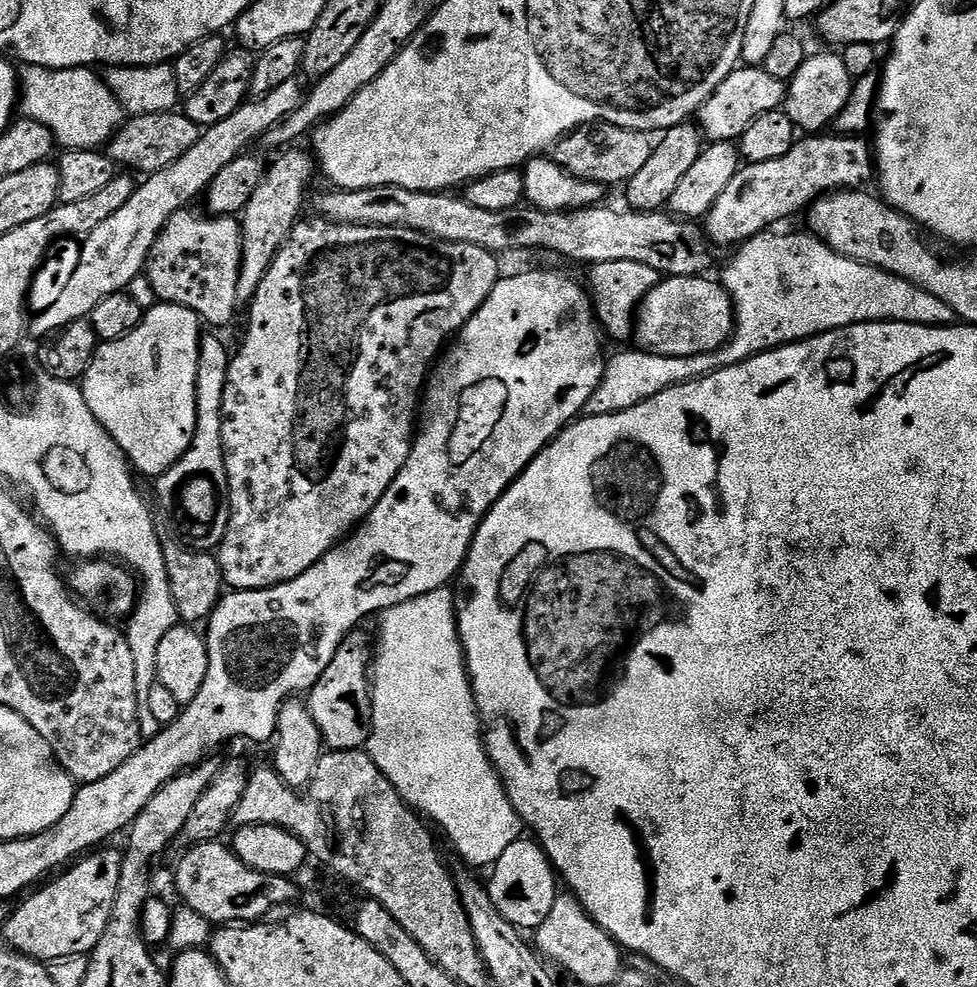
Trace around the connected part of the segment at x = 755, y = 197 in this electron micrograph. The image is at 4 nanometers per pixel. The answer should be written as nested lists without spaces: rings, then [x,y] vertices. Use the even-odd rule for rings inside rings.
[[[808,134],[797,139],[790,154],[782,154],[782,158],[773,158],[770,162],[757,164],[745,163],[734,174],[734,179],[722,190],[718,202],[709,210],[702,227],[708,234],[708,239],[713,245],[732,244],[739,246],[754,238],[760,232],[769,231],[779,220],[788,220],[795,212],[803,213],[814,201],[829,192],[841,190],[856,190],[868,179],[874,176],[874,148],[867,144],[864,136],[842,136],[839,134]]]

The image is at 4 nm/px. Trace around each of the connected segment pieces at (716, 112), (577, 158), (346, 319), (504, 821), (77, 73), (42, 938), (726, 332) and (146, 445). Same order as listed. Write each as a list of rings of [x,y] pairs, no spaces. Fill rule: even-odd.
[[[738,66],[706,98],[698,113],[698,127],[705,137],[712,142],[736,142],[762,114],[775,112],[784,103],[786,95],[785,81],[774,78],[761,67]]]
[[[597,122],[565,134],[554,146],[554,159],[558,166],[562,166],[580,180],[589,180],[605,186],[624,186],[630,178],[634,178],[634,174],[638,174],[638,170],[642,170],[642,166],[646,166],[653,147],[653,137],[647,132]]]
[[[327,218],[308,219],[301,219],[288,235],[270,270],[266,270],[266,278],[262,278],[258,294],[254,294],[251,304],[247,305],[248,325],[244,328],[244,341],[237,352],[235,349],[231,353],[226,394],[222,394],[222,446],[232,513],[226,538],[218,549],[218,559],[225,585],[241,592],[273,588],[298,578],[360,525],[372,513],[374,506],[378,506],[382,494],[390,490],[390,482],[398,478],[406,466],[406,458],[410,458],[422,393],[438,357],[445,351],[446,342],[459,333],[502,279],[497,253],[482,250],[482,246],[446,242],[409,228],[337,224]]]
[[[451,587],[439,588],[425,596],[410,598],[410,602],[402,602],[398,606],[389,608],[379,617],[380,641],[374,644],[374,675],[372,681],[372,735],[369,736],[366,751],[372,761],[390,778],[390,782],[400,792],[400,797],[407,802],[408,807],[415,810],[421,817],[427,818],[433,825],[437,824],[448,835],[450,843],[456,847],[456,852],[473,869],[495,865],[506,848],[521,839],[522,821],[520,815],[514,810],[504,783],[492,765],[488,750],[484,746],[484,738],[480,727],[480,717],[476,711],[476,700],[472,696],[472,682],[468,679],[468,663],[464,660],[464,647],[460,641],[460,630],[456,626],[456,597]]]
[[[25,64],[18,72],[18,112],[21,117],[42,122],[61,149],[100,150],[126,119],[118,98],[99,71],[92,68],[47,68]]]
[[[96,850],[77,859],[67,871],[60,874],[65,876],[57,875],[48,882],[53,884],[45,883],[37,887],[24,898],[29,900],[21,899],[20,908],[13,907],[2,926],[3,943],[41,962],[68,960],[72,956],[92,953],[106,930],[106,922],[110,922],[114,894],[118,894],[118,874],[122,870],[121,853],[104,851]]]
[[[707,275],[699,276],[669,276],[661,279],[658,286],[654,286],[654,290],[650,290],[650,294],[646,294],[646,298],[641,302],[634,321],[634,344],[637,349],[652,352],[656,356],[673,356],[674,358],[690,358],[698,354],[706,354],[707,352],[716,352],[728,339],[732,336],[732,328],[736,324],[736,309],[732,307],[732,295],[724,289],[723,283],[719,279],[707,280]]]
[[[156,302],[156,305],[154,305],[152,309],[149,307],[147,311],[145,311],[139,326],[130,334],[126,334],[117,340],[101,343],[99,347],[97,347],[94,358],[86,370],[82,387],[84,397],[86,398],[86,406],[90,406],[90,414],[94,414],[94,418],[98,418],[98,422],[101,426],[112,435],[116,445],[118,445],[119,448],[124,451],[124,455],[128,457],[129,465],[131,465],[139,475],[141,472],[144,476],[159,478],[163,476],[165,472],[169,472],[169,470],[179,462],[182,458],[182,454],[186,454],[186,450],[190,450],[190,442],[196,433],[196,383],[198,382],[198,354],[200,353],[201,335],[202,321],[194,310],[190,310],[186,306],[178,306],[177,304]]]

